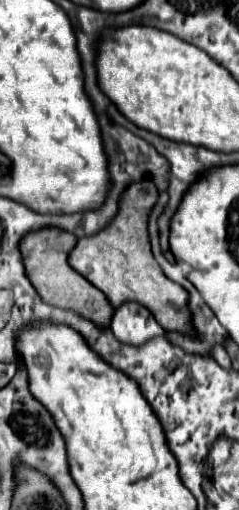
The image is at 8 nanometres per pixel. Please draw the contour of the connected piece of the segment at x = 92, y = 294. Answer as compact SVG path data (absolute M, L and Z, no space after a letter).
M43 227L39 231L27 233L19 243L27 279L31 279L31 285L37 289L39 297L45 303L73 309L79 315L83 315L85 319L93 321L95 325L109 325L111 315L113 315L113 307L111 307L109 299L67 263L67 255L75 243L77 243L75 235L71 235L69 231L57 229L57 227Z

